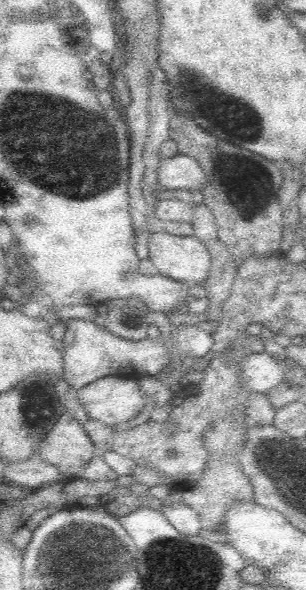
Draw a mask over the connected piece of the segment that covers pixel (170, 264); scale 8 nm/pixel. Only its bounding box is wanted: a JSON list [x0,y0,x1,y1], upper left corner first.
[147,227,211,287]

